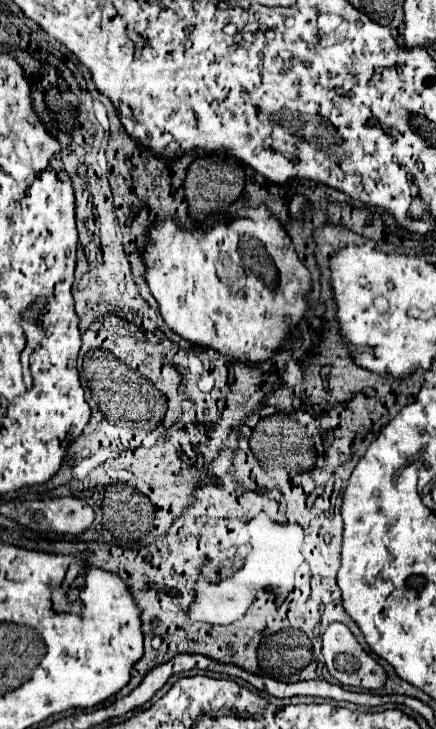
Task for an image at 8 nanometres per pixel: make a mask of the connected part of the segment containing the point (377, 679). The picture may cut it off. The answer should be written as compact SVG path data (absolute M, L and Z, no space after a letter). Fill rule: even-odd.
M334 622L324 630L324 634L322 634L322 656L324 656L324 664L330 672L330 676L336 678L338 682L342 682L344 686L360 686L366 690L376 690L376 688L384 686L384 682L386 682L384 668L372 656L368 656L362 650L362 646L356 642L352 632L340 622Z

